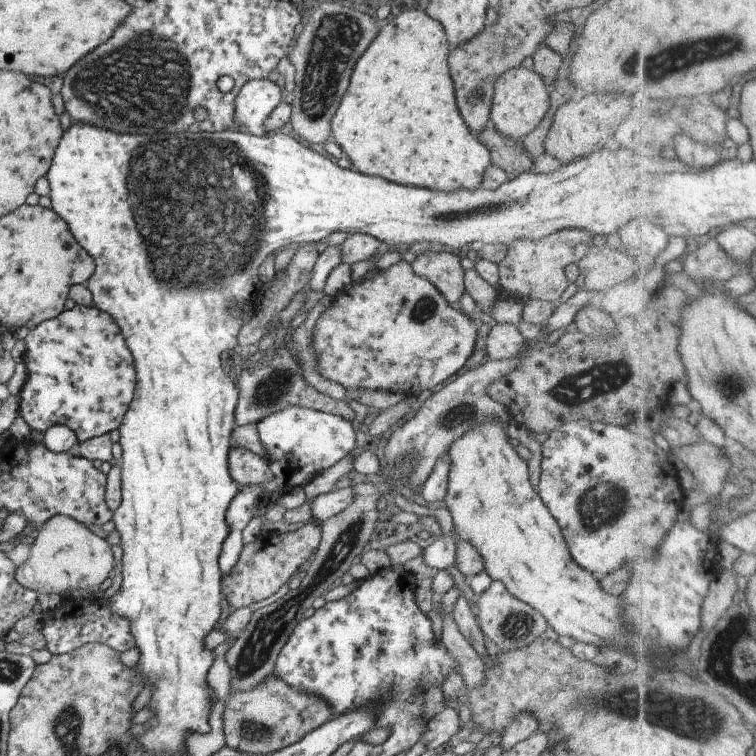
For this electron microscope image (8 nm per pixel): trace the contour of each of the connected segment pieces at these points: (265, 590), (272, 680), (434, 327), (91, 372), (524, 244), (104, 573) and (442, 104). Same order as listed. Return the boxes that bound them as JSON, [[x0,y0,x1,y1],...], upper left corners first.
[[220,520,320,610],[220,672,330,754],[312,261,478,400],[17,305,135,443],[493,229,593,306],[13,515,117,595],[329,8,490,193]]

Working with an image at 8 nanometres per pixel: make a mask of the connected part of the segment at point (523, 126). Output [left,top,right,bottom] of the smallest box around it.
[489,65,548,140]

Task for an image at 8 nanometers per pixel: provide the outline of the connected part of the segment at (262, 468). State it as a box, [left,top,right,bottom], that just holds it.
[227,447,272,487]

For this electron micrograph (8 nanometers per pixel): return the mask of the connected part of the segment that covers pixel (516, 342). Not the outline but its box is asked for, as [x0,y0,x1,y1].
[485,323,525,361]

